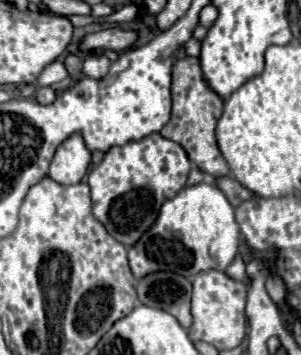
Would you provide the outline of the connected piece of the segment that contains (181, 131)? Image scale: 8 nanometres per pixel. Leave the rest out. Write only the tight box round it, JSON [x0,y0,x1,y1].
[160,58,230,178]

